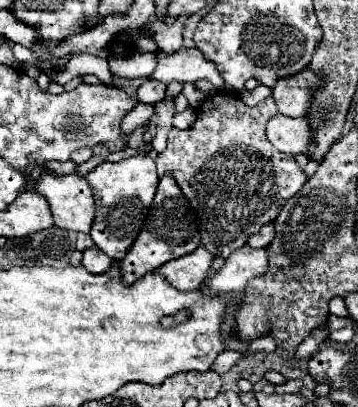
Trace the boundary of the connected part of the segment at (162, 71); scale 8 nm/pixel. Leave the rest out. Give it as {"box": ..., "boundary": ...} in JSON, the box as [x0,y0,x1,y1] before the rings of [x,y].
{"box":[149,47,225,89],"boundary":[[[181,47],[171,55],[157,51],[157,67],[149,79],[161,83],[171,83],[171,81],[195,83],[199,79],[207,79],[217,89],[225,85],[219,71],[215,71],[215,65],[207,63],[207,59],[203,59],[203,55],[197,49],[187,49],[187,47]]]}

